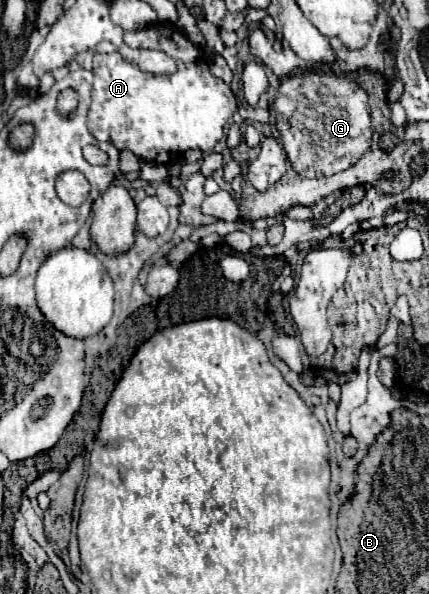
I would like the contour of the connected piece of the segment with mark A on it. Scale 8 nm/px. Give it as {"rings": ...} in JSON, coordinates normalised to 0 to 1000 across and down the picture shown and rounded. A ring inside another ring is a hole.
{"rings":[[[352,40],[329,51],[310,51],[291,57],[291,74],[305,81],[361,81],[399,91],[413,104],[413,121],[399,128],[357,128],[319,118],[301,104],[282,98],[282,91],[221,91],[217,94],[217,172],[207,182],[207,222],[231,239],[263,239],[277,253],[301,253],[319,266],[361,273],[361,276],[399,276],[408,263],[459,249],[469,256],[497,253],[497,246],[524,229],[524,212],[552,189],[552,165],[538,145],[506,131],[492,114],[487,101],[478,98],[473,84],[441,71],[441,64],[399,40]]]}

